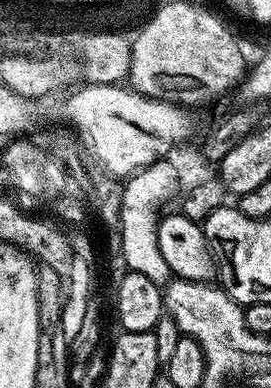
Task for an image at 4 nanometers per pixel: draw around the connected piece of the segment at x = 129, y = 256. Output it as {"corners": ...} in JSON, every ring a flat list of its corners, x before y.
{"corners":[[169,158,155,161,154,164,146,166,143,170,136,171,124,183,121,200,122,252,124,252,124,260,128,269,140,272,159,285,164,285,171,274,168,264,165,263,165,258,157,246,156,230,161,217,159,194,162,190,171,189,179,176,176,166,171,161,172,159]]}

